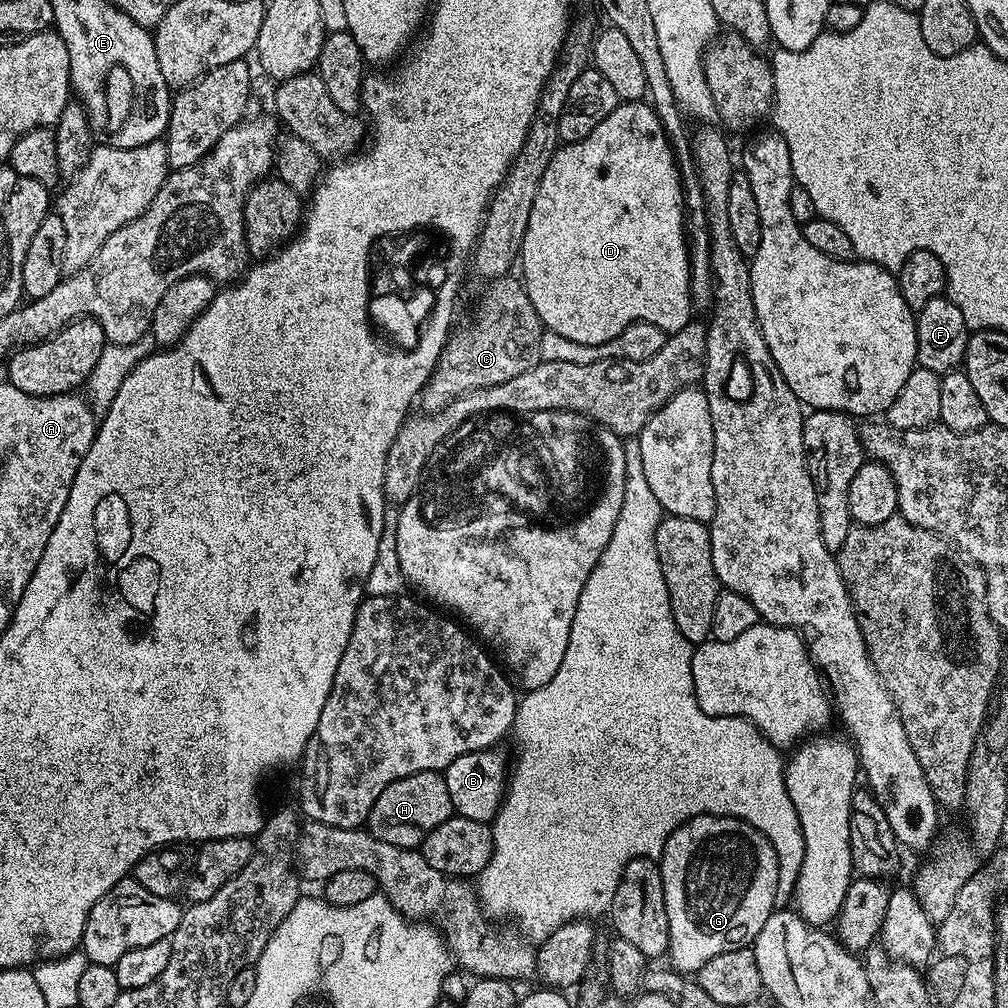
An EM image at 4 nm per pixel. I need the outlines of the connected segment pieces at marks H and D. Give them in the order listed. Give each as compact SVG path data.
M419 772L406 778L398 778L378 794L378 802L370 810L366 821L367 831L390 846L419 849L426 834L454 814L450 802L450 790L446 790L443 775L438 772Z
M628 102L618 106L586 138L577 144L564 144L556 149L552 164L546 166L544 180L538 186L538 194L534 198L534 210L530 210L530 222L526 222L526 238L522 238L522 246L518 257L518 272L530 302L534 302L541 325L554 334L562 334L562 338L577 340L583 344L601 344L619 341L622 330L634 322L650 322L669 334L680 329L681 324L693 319L694 302L688 286L688 245L684 238L684 190L676 157L672 154L672 145L660 125L658 114L647 102Z

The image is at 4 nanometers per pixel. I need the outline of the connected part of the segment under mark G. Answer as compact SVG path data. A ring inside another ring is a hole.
M693 816L670 834L658 863L670 930L666 956L678 972L696 974L718 954L749 947L776 908L776 851L745 820Z

